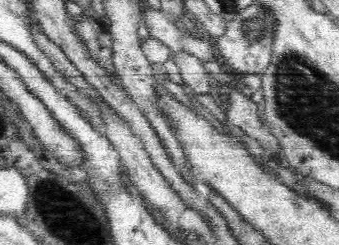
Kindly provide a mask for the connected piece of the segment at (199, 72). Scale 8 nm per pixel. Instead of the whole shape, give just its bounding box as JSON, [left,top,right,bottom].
[173,52,214,94]

